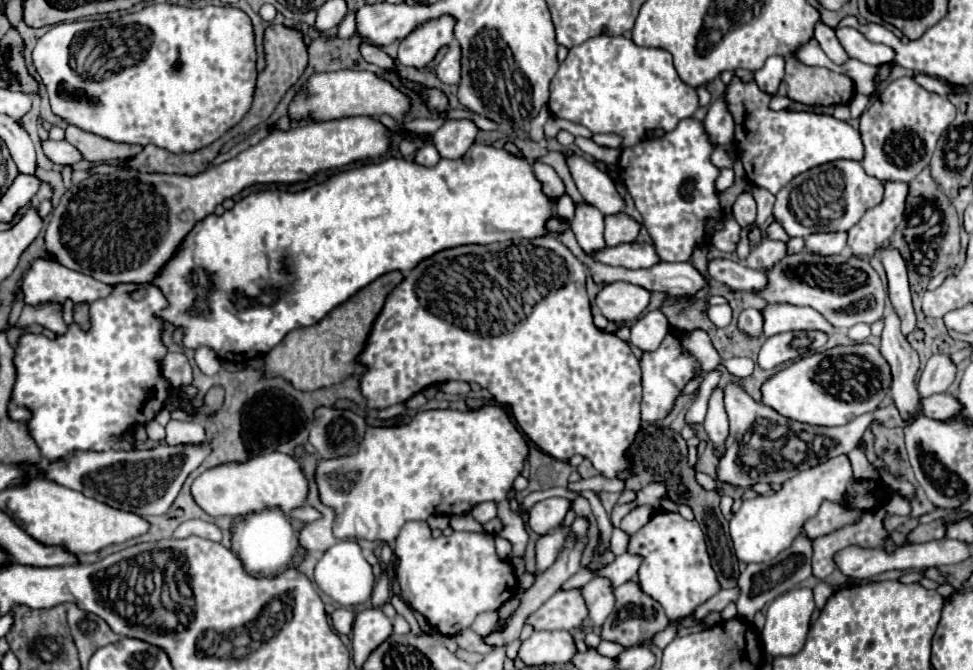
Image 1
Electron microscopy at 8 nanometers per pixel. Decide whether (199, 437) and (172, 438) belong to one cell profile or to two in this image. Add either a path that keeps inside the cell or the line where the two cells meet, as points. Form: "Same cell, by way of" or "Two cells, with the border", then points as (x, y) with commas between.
Same cell, by way of (183, 430)

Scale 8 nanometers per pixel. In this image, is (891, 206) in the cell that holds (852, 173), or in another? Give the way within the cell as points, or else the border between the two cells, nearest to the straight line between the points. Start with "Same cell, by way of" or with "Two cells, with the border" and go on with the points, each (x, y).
Two cells, with the border (847, 233), (853, 226), (859, 223), (865, 212), (870, 211), (871, 208), (878, 206), (883, 201), (884, 185)

